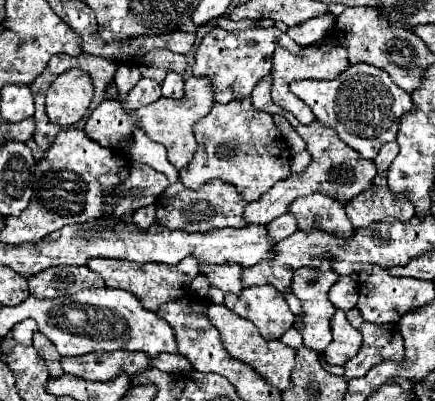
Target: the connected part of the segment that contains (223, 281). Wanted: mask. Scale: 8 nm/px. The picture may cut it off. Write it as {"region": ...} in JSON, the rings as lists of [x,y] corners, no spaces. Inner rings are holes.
{"region":[[[199,262],[199,274],[205,276],[213,288],[219,288],[223,292],[239,294],[243,290],[241,272],[243,266],[233,262],[225,262],[223,266],[207,266],[205,262]]]}

